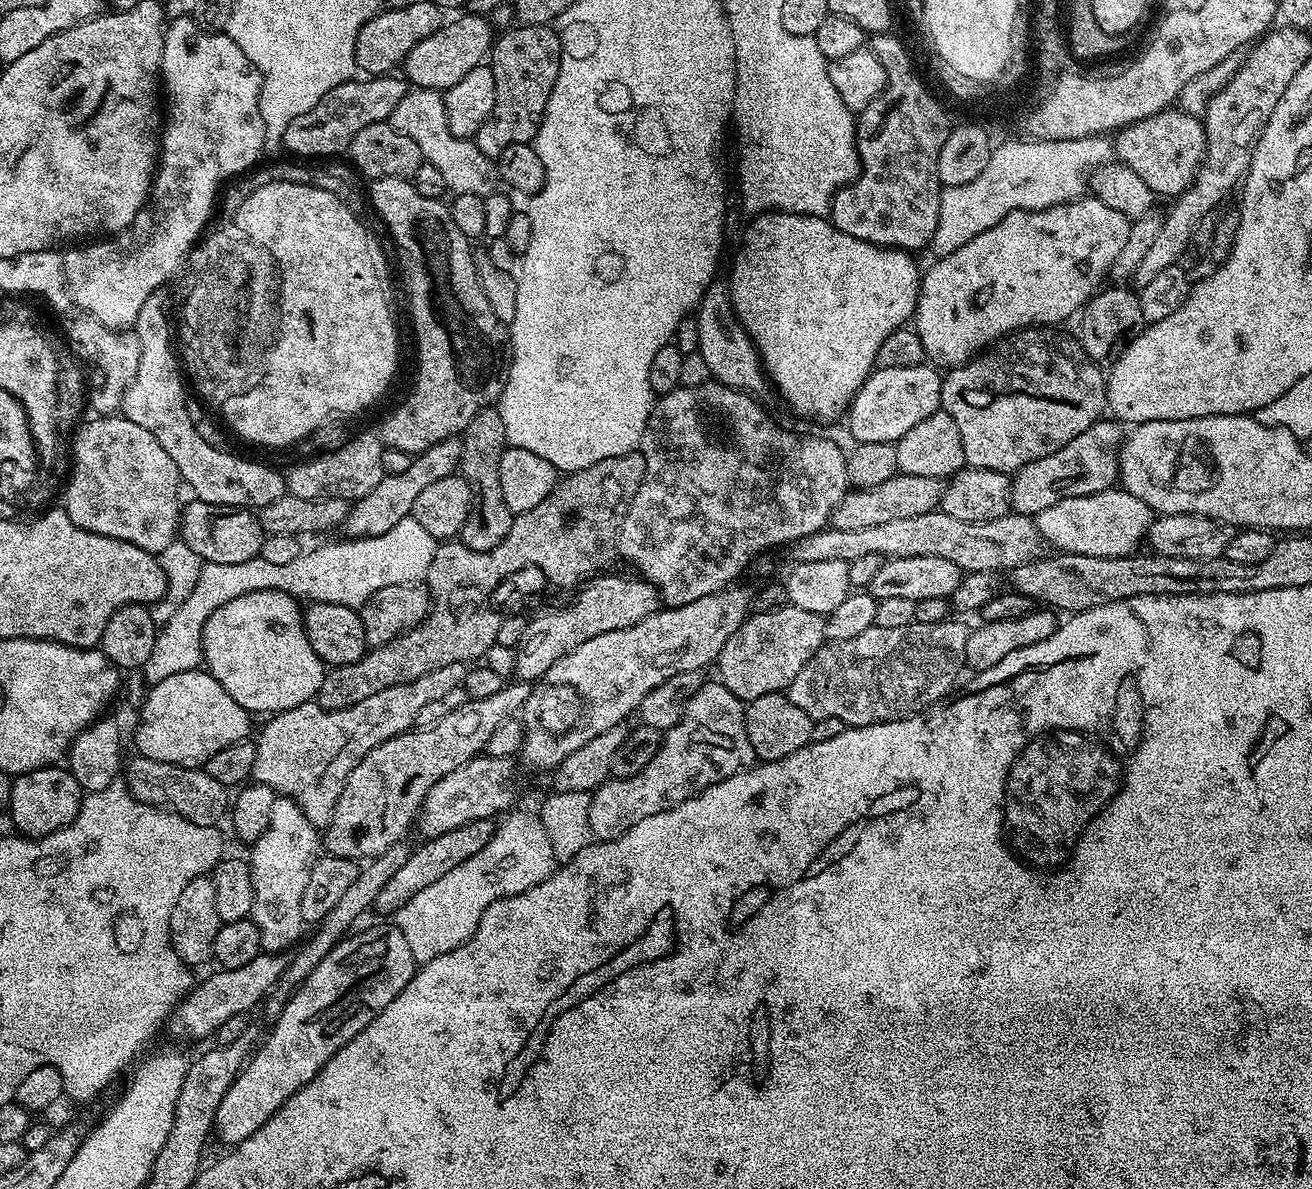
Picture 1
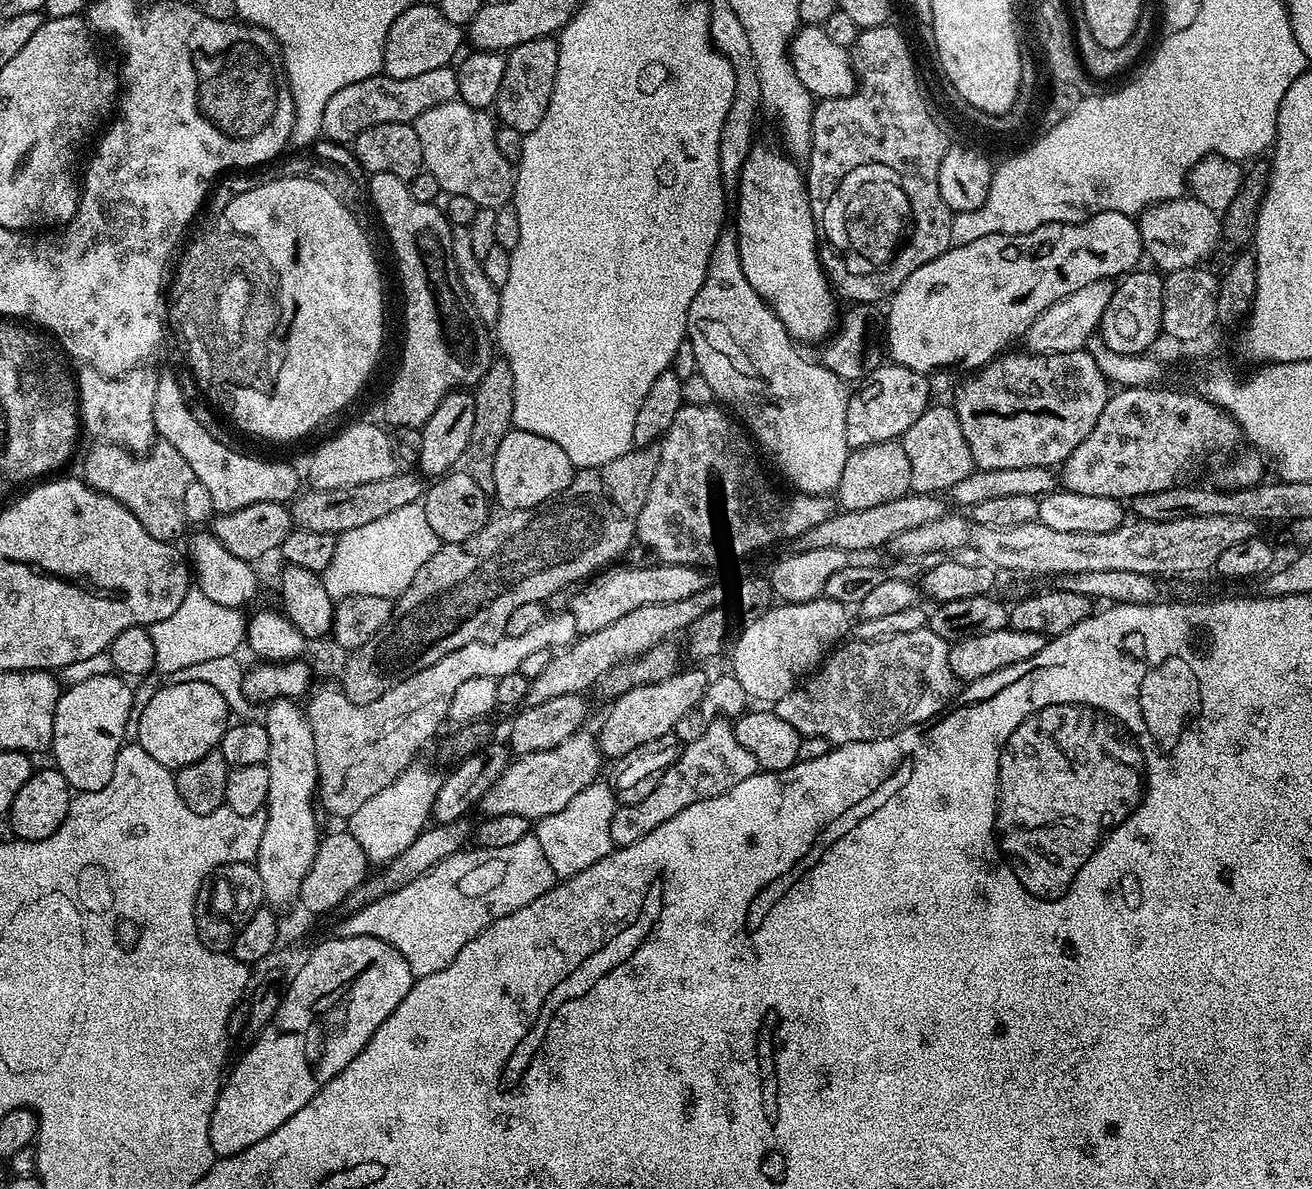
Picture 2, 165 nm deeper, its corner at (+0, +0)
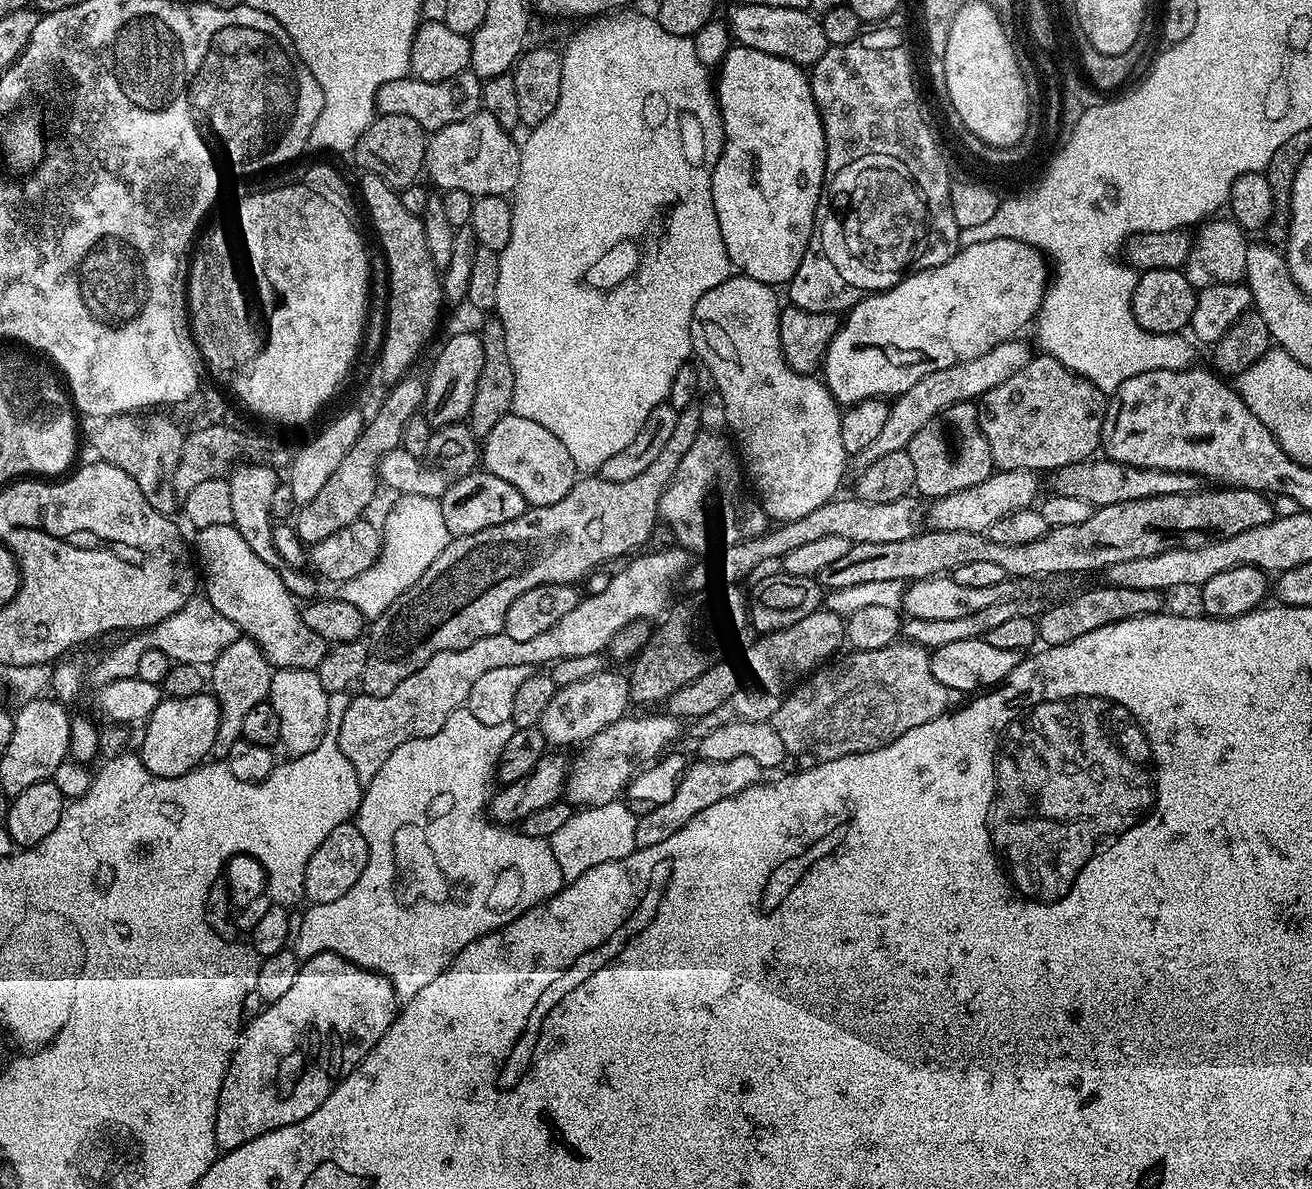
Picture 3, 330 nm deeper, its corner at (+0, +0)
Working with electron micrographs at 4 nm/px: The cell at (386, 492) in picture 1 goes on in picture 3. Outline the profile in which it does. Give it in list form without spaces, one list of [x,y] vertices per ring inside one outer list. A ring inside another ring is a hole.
[[[475,331],[456,332],[445,342],[440,350],[440,354],[436,358],[436,365],[432,368],[432,374],[426,378],[426,387],[424,389],[423,411],[430,414],[431,419],[437,425],[459,424],[469,419],[474,406],[474,394],[478,390],[478,374],[482,374],[483,361],[484,346]]]

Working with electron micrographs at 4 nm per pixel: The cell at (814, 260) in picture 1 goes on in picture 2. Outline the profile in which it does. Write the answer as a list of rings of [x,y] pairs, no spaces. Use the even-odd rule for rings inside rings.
[[[753,147],[749,152],[746,162],[740,171],[740,183],[736,196],[736,221],[734,227],[738,236],[738,254],[742,258],[742,274],[746,274],[746,282],[750,282],[750,286],[754,286],[754,290],[758,290],[758,294],[766,303],[772,307],[774,314],[778,314],[778,318],[782,322],[782,326],[786,328],[789,335],[797,342],[812,344],[815,340],[819,342],[827,341],[830,333],[837,327],[838,311],[836,312],[837,297],[834,295],[834,289],[828,282],[828,277],[824,275],[824,267],[820,264],[820,250],[818,247],[818,233],[816,230],[816,217],[812,214],[812,207],[808,201],[808,186],[806,183],[805,173],[802,171],[793,157],[785,154],[783,151],[775,152],[772,148]]]

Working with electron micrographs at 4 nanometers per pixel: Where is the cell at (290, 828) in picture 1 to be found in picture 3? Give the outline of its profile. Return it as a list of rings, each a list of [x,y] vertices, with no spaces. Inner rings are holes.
[[[279,669],[273,671],[267,703],[272,705],[274,714],[278,714],[280,744],[295,758],[314,750],[320,740],[329,731],[328,706],[330,694],[319,682],[316,671],[302,669]]]

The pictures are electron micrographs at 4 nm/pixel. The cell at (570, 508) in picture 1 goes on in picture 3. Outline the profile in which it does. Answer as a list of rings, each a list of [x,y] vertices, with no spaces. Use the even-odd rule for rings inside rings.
[[[699,407],[679,409],[679,414],[678,426],[674,426],[674,434],[670,434],[662,454],[658,454],[658,458],[654,458],[653,464],[642,470],[642,474],[630,478],[630,482],[606,482],[599,474],[588,474],[577,479],[570,494],[566,494],[562,502],[537,508],[529,507],[527,512],[510,522],[478,530],[478,534],[452,538],[442,554],[438,554],[438,558],[430,562],[422,578],[418,578],[418,582],[414,582],[410,590],[403,592],[381,616],[371,621],[370,631],[366,636],[368,657],[365,672],[358,681],[359,687],[364,687],[361,688],[363,695],[390,694],[390,690],[394,690],[398,682],[406,682],[406,678],[422,670],[422,666],[426,666],[426,662],[430,662],[434,654],[457,652],[478,642],[478,638],[501,635],[506,614],[518,594],[526,594],[526,590],[534,590],[534,586],[576,584],[604,566],[607,560],[616,560],[624,555],[627,557],[643,549],[650,534],[658,526],[656,515],[660,512],[664,491],[674,478],[686,450],[694,446],[694,438],[698,438],[702,431]]]

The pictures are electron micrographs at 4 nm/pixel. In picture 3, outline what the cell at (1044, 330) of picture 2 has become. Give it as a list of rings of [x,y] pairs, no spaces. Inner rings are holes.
[[[1020,339],[1003,340],[998,346],[994,346],[994,350],[978,354],[978,358],[956,362],[954,366],[946,366],[946,370],[934,370],[934,374],[926,374],[918,382],[914,382],[910,390],[906,390],[891,401],[882,430],[874,437],[874,442],[870,442],[870,446],[866,446],[851,457],[851,467],[863,470],[874,466],[874,462],[878,462],[882,454],[905,451],[914,434],[918,434],[918,430],[922,430],[922,426],[926,426],[926,422],[934,419],[939,412],[955,404],[979,401],[980,397],[994,390],[994,386],[1002,386],[1006,378],[1010,378],[1018,370],[1022,370],[1022,366],[1032,361],[1033,345],[1031,343],[1028,345],[1026,341]]]

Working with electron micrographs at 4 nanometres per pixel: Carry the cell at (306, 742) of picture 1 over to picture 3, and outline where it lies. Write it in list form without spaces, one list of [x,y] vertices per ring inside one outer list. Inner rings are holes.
[[[679,546],[661,552],[645,551],[640,555],[632,558],[637,560],[629,559],[629,564],[609,579],[606,590],[581,598],[578,606],[570,610],[566,618],[554,622],[546,634],[526,638],[526,642],[514,642],[514,638],[503,634],[478,638],[478,642],[457,652],[434,654],[422,670],[406,678],[406,682],[398,682],[390,694],[353,695],[344,706],[344,713],[338,721],[337,728],[340,729],[335,729],[334,735],[361,782],[372,781],[374,774],[382,770],[382,762],[386,762],[386,758],[390,758],[390,754],[406,741],[438,734],[438,730],[446,726],[446,718],[467,705],[470,690],[481,674],[487,674],[497,666],[548,666],[562,658],[600,654],[612,643],[618,630],[640,621],[651,621],[651,616],[659,617],[669,607],[672,580],[679,581],[688,571],[690,556]]]

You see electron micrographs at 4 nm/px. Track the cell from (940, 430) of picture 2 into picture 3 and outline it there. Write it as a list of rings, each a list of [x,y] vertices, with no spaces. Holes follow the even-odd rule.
[[[972,402],[955,404],[939,412],[914,434],[906,451],[910,454],[910,462],[914,462],[915,491],[921,497],[935,498],[978,486],[978,482],[994,471],[990,446],[980,429],[980,409]]]

